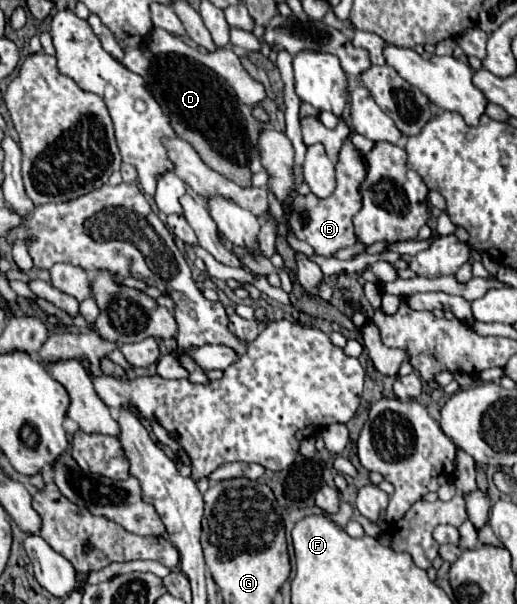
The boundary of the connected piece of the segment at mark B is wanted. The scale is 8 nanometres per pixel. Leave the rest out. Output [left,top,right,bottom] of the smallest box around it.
[289,138,367,256]

